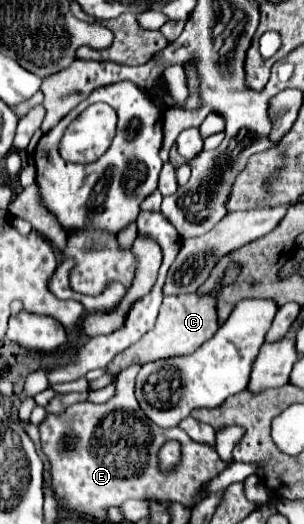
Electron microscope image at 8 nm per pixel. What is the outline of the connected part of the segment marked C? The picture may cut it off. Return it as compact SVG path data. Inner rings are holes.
M189 293L189 295L163 297L155 327L149 333L145 333L139 343L135 343L127 351L123 351L123 355L117 355L107 365L107 373L117 377L123 369L127 369L131 365L145 365L151 361L191 355L193 351L199 349L199 345L209 341L217 329L219 329L219 325L217 325L217 315L215 315L215 299L211 299L211 295Z

